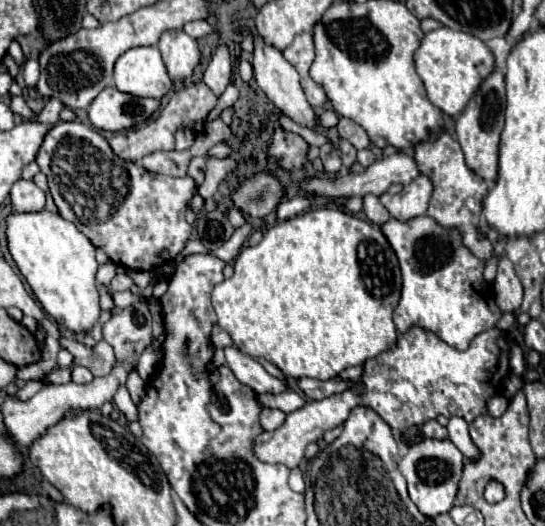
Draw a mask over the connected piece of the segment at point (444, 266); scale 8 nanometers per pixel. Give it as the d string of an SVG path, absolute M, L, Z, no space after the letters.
M417 216L407 222L391 218L381 230L401 264L403 290L393 314L399 332L423 326L455 350L467 350L477 334L497 324L501 310L483 280L485 264L461 244L461 234L455 228L441 228L433 218Z

